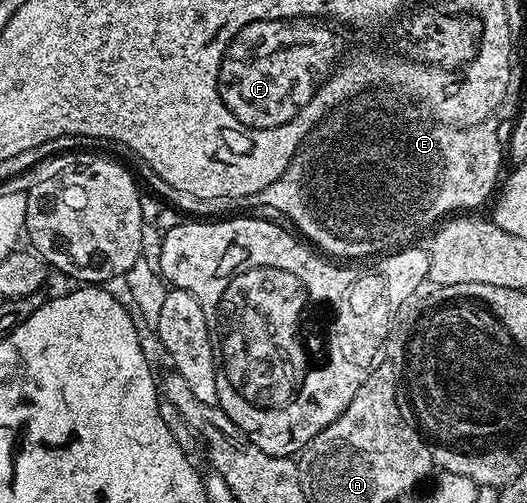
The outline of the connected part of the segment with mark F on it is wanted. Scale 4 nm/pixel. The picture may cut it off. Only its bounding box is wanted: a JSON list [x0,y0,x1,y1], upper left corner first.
[218,18,339,130]

